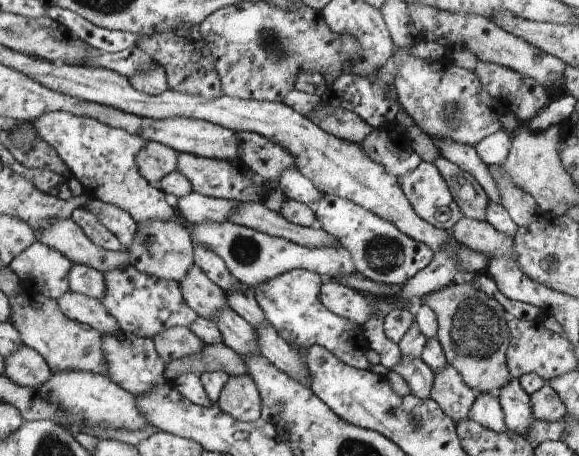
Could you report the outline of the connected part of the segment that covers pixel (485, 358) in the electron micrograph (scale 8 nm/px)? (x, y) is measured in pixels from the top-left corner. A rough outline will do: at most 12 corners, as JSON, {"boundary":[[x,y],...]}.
{"boundary":[[470,282],[424,295],[450,365],[478,393],[512,379],[508,320]]}

